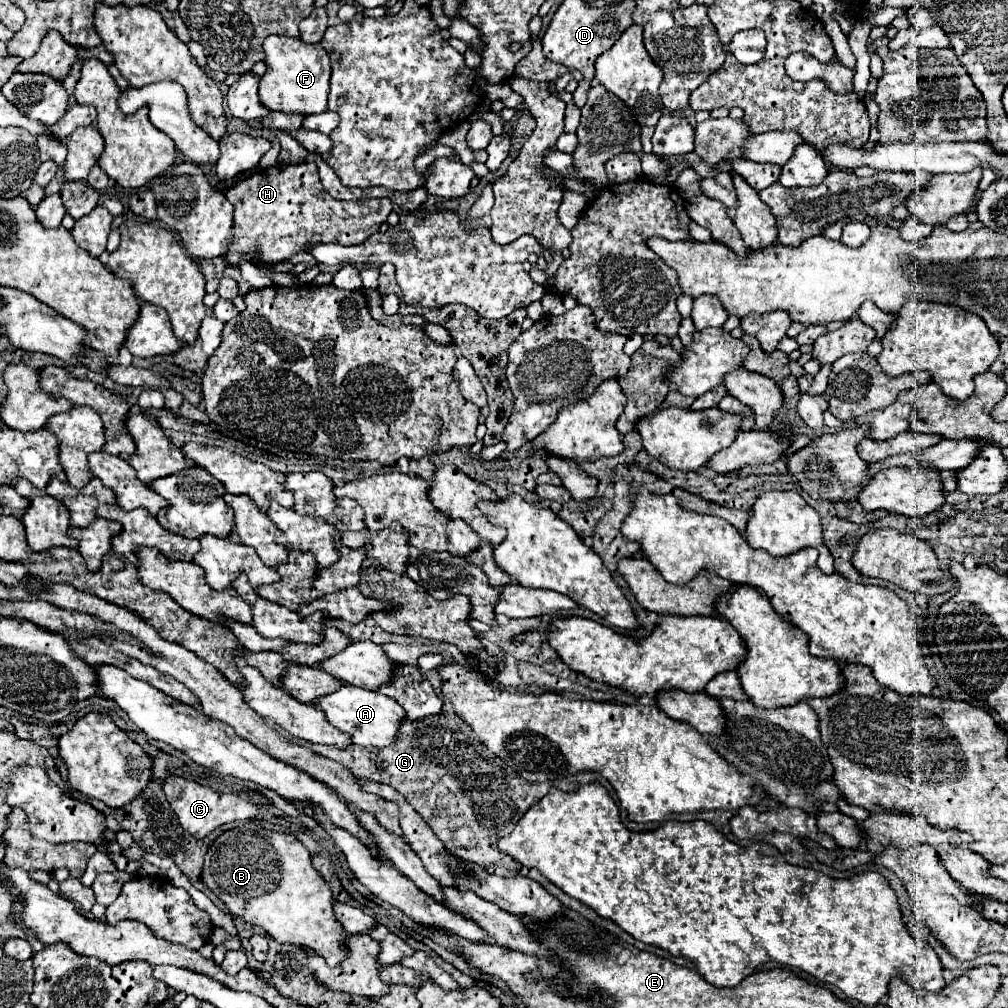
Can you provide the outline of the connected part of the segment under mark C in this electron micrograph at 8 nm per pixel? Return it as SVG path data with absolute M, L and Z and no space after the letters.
M181 776L165 778L163 790L165 790L165 796L167 796L171 808L175 810L175 814L179 818L179 824L195 838L207 836L209 832L213 832L221 824L229 824L235 820L249 820L249 818L255 818L255 814L257 814L255 804L239 798L237 794L221 794L221 792L215 792L207 786L193 782L193 780L181 778Z

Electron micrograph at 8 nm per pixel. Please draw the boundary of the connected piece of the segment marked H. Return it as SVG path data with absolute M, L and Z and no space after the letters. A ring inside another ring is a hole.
M313 162L275 164L239 180L223 194L235 206L233 240L223 256L231 266L239 266L239 260L247 260L257 266L275 266L289 262L299 252L309 252L315 244L325 242L337 242L343 246L361 244L379 230L393 210L393 202L389 198L369 198L359 202L331 198L323 190L319 170Z

